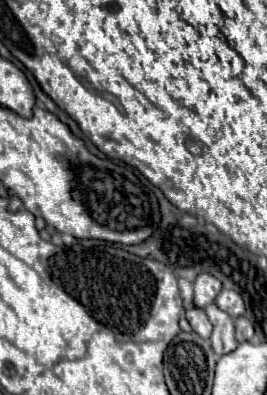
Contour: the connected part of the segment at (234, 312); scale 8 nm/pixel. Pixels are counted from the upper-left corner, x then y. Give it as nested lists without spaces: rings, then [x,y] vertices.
[[[222,289],[216,297],[216,303],[220,309],[226,309],[226,313],[230,313],[232,317],[244,315],[244,301],[242,301],[242,295],[236,291]]]

